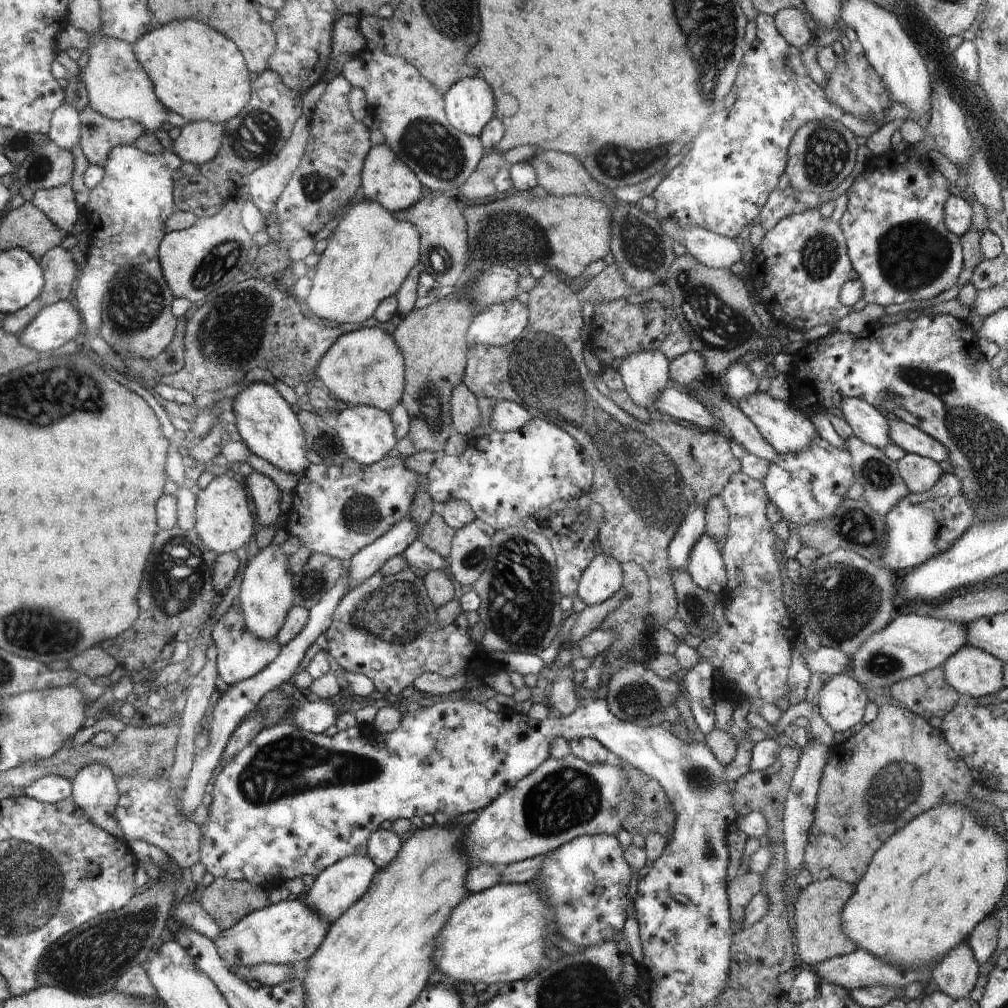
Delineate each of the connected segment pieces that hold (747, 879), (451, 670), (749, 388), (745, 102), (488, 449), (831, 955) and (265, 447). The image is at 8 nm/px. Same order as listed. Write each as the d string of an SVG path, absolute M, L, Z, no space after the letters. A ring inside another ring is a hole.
M739 872L738 876L728 884L728 899L731 900L732 923L736 931L741 931L741 925L745 922L747 905L751 899L760 892L763 876L757 873Z
M409 566L389 578L380 571L376 572L359 586L350 589L340 600L332 624L324 634L328 639L327 654L332 655L346 672L367 676L376 687L375 696L386 698L392 695L398 700L402 691L413 685L414 680L425 672L436 673L444 678L457 674L480 678L488 675L492 669L490 652L471 640L469 623L464 614L461 613L453 624L445 628L436 623L437 609L428 597L424 584Z
M736 362L724 376L724 382L726 383L725 394L735 404L759 391L759 379L754 376L747 366L748 364Z
M758 13L755 19L758 25L756 38L750 45L748 54L744 54L742 64L738 68L736 78L736 102L722 112L712 114L707 126L695 137L688 154L684 156L676 168L672 168L656 186L650 196L656 201L656 210L652 213L660 222L674 221L679 228L698 226L718 235L736 240L741 233L740 228L754 224L756 216L766 204L772 190L778 184L778 178L786 166L786 150L790 146L794 134L813 121L826 119L840 122L852 130L858 137L870 137L881 127L879 120L865 120L849 114L842 107L832 103L828 94L820 86L810 80L802 60L800 49L791 46L780 35L775 18L772 15Z
M532 416L523 429L508 433L488 431L481 438L470 439L466 450L460 456L438 454L426 478L427 492L430 493L436 509L449 501L462 500L470 506L476 520L500 531L509 527L522 527L522 518L526 522L538 510L548 508L552 502L574 500L588 495L594 484L594 468L590 464L590 456L578 440L562 427Z
M833 877L813 881L802 889L793 912L796 920L796 943L803 966L822 965L825 961L850 955L858 949L857 944L848 939L842 928L843 910L854 893L852 884Z
M256 382L248 385L234 401L231 409L237 416L236 428L242 436L244 445L250 450L251 456L264 459L274 468L300 478L309 468L305 450L305 433L296 414L286 404L286 400L270 384Z

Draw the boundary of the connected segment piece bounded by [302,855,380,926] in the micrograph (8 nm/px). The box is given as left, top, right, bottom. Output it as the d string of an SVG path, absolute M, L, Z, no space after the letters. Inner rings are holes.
M353 855L344 858L331 865L328 870L324 870L320 877L315 879L308 895L302 899L307 905L318 911L319 915L331 926L335 921L339 921L357 901L360 901L360 898L372 886L375 875L379 872L380 869L367 855Z

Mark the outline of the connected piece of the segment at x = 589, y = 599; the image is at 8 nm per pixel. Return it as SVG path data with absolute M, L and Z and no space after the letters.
M598 554L582 575L576 595L587 606L600 605L615 596L623 587L622 564L610 555Z

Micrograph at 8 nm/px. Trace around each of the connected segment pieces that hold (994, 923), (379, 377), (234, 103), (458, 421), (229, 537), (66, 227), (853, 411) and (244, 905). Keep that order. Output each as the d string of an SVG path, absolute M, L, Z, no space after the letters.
M996 912L977 925L974 933L968 939L976 963L980 966L990 960L997 948L997 933L999 930L999 916Z
M362 328L344 334L324 354L316 376L332 396L350 405L367 405L390 413L402 402L404 360L398 344L380 328Z
M185 19L152 30L142 41L134 44L135 52L144 69L155 83L160 101L169 110L178 113L189 123L209 121L226 125L244 111L250 101L250 74L244 64L243 51L234 40L207 23Z
M461 383L455 387L451 404L452 419L457 433L467 435L482 424L478 398L466 384Z
M223 473L216 474L214 480L198 496L196 530L204 543L219 556L236 553L244 548L254 535L254 518L240 481Z
M73 182L67 186L35 193L35 206L38 206L62 231L72 234L82 216Z
M851 397L841 403L843 420L852 428L855 435L869 446L882 449L891 444L889 421L863 399Z
M218 877L206 886L201 904L224 932L240 925L248 914L268 907L268 894L253 883Z

